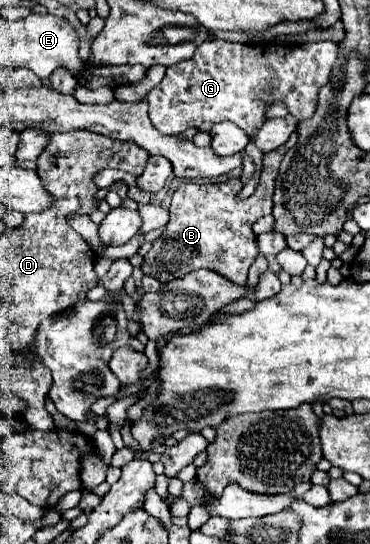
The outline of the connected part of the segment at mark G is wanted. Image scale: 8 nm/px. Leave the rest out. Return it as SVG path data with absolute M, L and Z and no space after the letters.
M214 39L202 43L194 57L166 67L166 75L148 95L150 121L160 133L178 135L202 123L232 121L248 135L266 123L266 107L274 101L284 101L288 113L298 121L310 119L316 109L318 89L330 79L336 61L336 43L228 43Z

